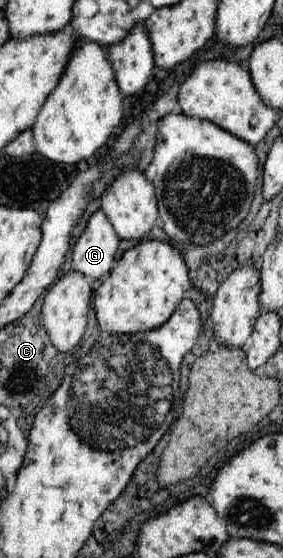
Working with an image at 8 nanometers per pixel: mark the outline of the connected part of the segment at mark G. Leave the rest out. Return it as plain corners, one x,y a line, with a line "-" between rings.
104,211
94,212
72,250
74,270
84,277
102,280
118,263
115,256
120,241

